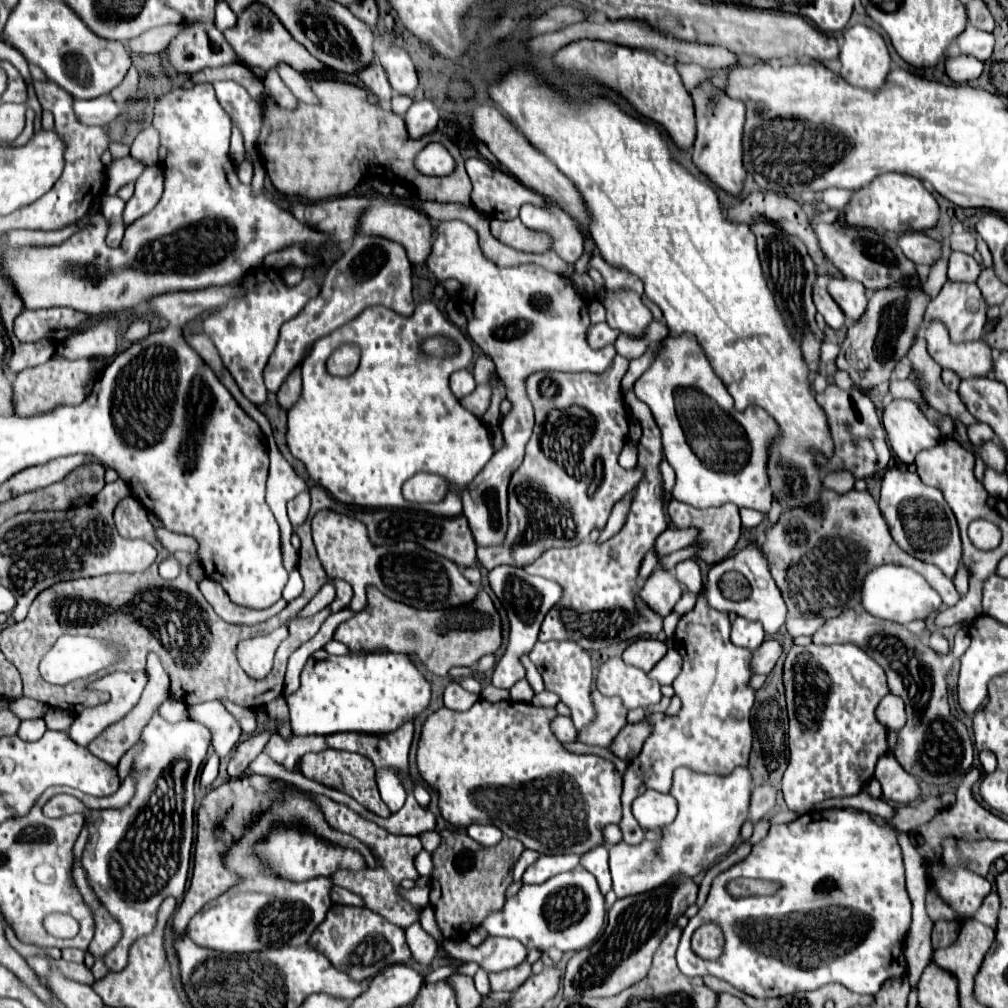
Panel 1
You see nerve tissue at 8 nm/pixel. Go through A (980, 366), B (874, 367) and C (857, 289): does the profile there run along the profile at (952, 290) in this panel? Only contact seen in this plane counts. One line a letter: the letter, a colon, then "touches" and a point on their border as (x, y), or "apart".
A: touches (949, 334)
B: touches (924, 311)
C: apart

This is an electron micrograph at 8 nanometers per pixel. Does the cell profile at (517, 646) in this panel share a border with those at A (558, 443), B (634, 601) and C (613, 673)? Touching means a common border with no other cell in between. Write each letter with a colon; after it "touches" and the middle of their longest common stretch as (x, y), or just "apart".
A: touches (508, 564)
B: touches (550, 607)
C: apart

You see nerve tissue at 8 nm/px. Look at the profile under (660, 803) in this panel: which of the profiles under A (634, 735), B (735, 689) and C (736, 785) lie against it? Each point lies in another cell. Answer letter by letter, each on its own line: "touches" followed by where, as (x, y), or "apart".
A: apart
B: touches (636, 797)
C: touches (676, 811)

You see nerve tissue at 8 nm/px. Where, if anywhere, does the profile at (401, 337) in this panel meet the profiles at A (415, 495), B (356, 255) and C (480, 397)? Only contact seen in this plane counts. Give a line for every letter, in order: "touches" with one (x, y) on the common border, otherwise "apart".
A: touches (426, 502)
B: touches (362, 311)
C: touches (468, 409)

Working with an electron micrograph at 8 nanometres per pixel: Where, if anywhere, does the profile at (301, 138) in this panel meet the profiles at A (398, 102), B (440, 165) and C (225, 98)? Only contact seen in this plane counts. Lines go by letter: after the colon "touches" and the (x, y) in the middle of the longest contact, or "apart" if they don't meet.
A: touches (393, 112)
B: touches (435, 175)
C: touches (260, 129)

